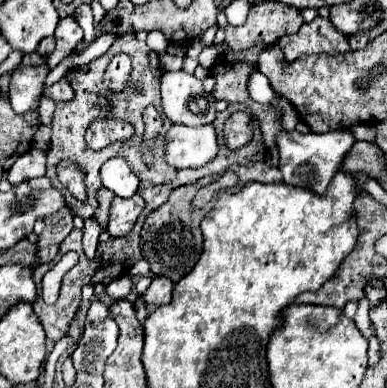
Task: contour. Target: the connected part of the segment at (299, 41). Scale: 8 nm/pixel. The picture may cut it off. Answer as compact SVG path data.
M314 18L310 24L302 24L296 34L288 34L280 38L280 48L288 60L296 60L302 54L310 52L342 52L350 50L348 36L338 32L330 18Z

